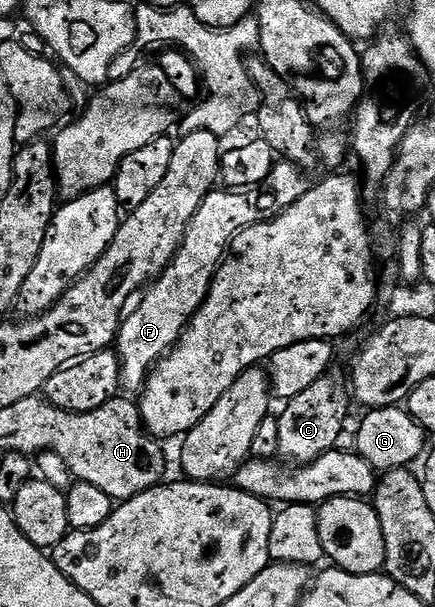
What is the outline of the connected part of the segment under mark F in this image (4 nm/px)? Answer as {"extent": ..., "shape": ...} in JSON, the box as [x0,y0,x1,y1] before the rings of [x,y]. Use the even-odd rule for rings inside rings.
{"extent":[114,162,310,393],"shape":[[[276,162],[273,163],[268,177],[260,184],[247,190],[223,190],[224,192],[213,190],[204,199],[202,206],[198,206],[198,214],[194,214],[194,218],[190,218],[186,238],[182,238],[182,246],[176,252],[176,257],[168,263],[168,268],[163,274],[156,277],[151,284],[143,289],[142,295],[135,301],[136,309],[134,309],[134,304],[131,311],[120,321],[120,333],[116,336],[114,351],[120,357],[120,383],[125,389],[129,388],[130,391],[139,393],[152,373],[152,369],[167,356],[168,351],[175,344],[180,342],[184,327],[192,321],[196,311],[204,304],[212,280],[216,277],[216,271],[223,264],[225,256],[228,255],[232,247],[232,240],[237,234],[250,226],[261,224],[264,220],[274,219],[290,206],[294,206],[294,202],[298,202],[298,198],[302,198],[302,194],[308,192],[310,180],[303,175],[307,176],[295,164]]]}

